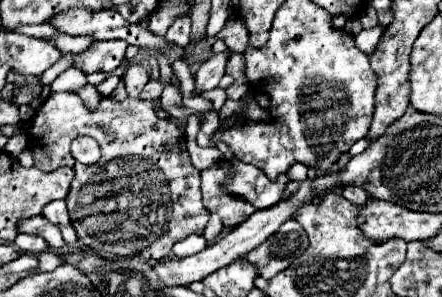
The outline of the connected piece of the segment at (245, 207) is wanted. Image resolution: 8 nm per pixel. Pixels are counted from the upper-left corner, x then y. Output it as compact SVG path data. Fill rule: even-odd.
M220 162L204 170L202 196L204 196L204 206L222 218L224 228L236 228L236 224L242 224L254 212L254 208L246 200L234 198L222 190L220 184L228 176L228 172L230 172L228 162Z

